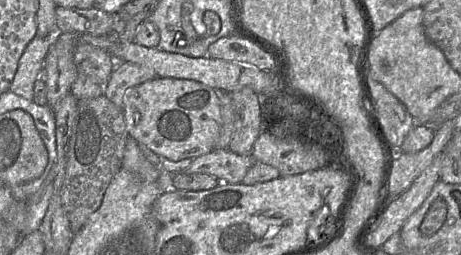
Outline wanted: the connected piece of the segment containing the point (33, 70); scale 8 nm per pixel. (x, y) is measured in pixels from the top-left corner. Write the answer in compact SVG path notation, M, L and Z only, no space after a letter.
M56 26L45 37L36 35L27 45L18 62L18 72L23 71L29 78L40 77L43 74L45 57L50 47L57 40L62 31Z

